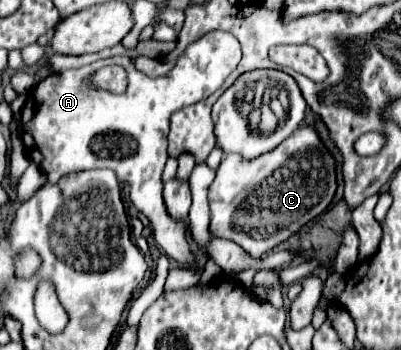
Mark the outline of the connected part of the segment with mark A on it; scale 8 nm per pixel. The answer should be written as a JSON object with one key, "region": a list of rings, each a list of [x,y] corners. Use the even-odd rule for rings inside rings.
{"region":[[[211,31],[199,41],[193,41],[177,59],[175,67],[163,77],[147,77],[137,71],[133,59],[111,57],[91,65],[51,73],[27,91],[21,109],[21,141],[29,159],[39,165],[49,183],[57,183],[63,175],[81,169],[113,169],[121,183],[129,185],[131,203],[147,215],[153,235],[163,251],[187,265],[191,249],[185,237],[185,223],[169,217],[163,203],[161,173],[167,161],[169,117],[201,99],[215,93],[231,71],[241,61],[241,47],[231,33]],[[107,65],[121,65],[127,71],[129,83],[125,93],[111,93],[95,87],[89,79],[95,71]]]}

